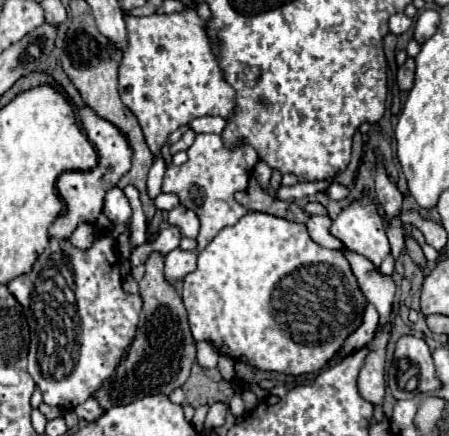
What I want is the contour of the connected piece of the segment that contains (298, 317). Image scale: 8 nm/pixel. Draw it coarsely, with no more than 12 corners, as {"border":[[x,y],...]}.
{"border":[[249,211],[183,279],[195,341],[285,375],[361,325],[341,251]]}

